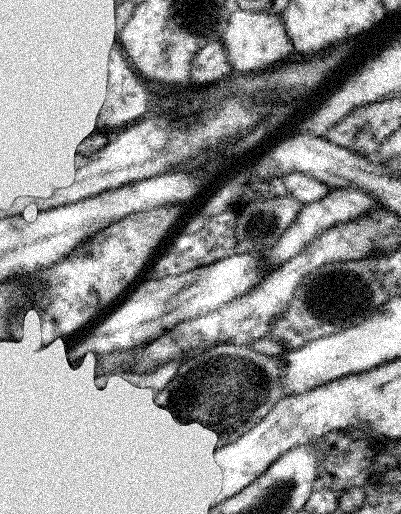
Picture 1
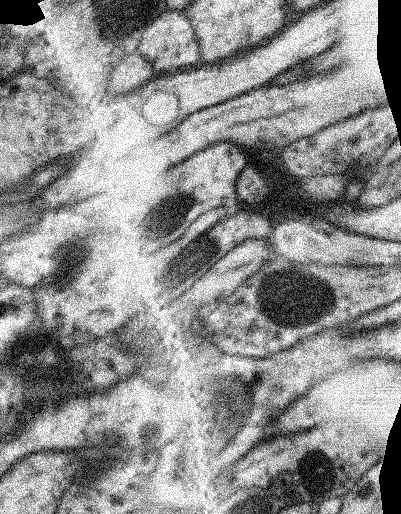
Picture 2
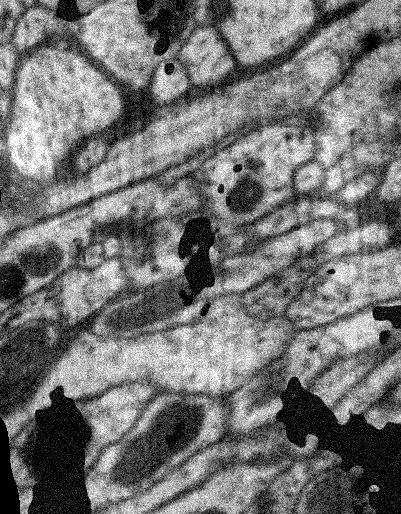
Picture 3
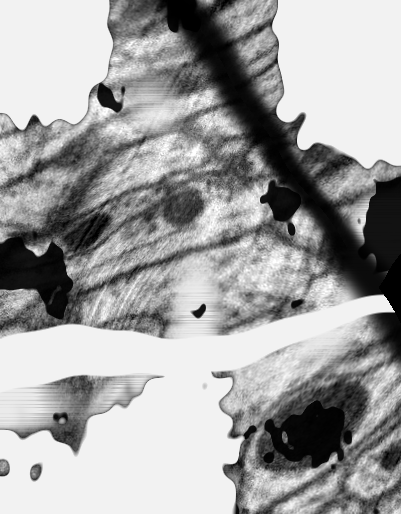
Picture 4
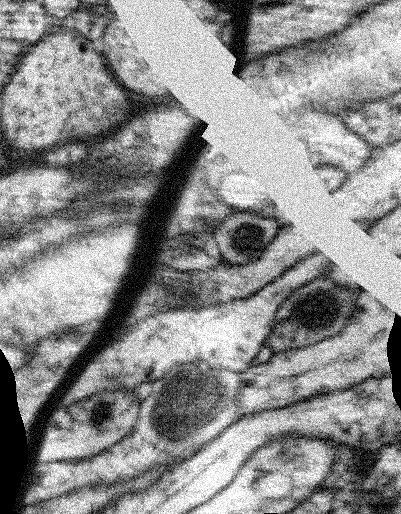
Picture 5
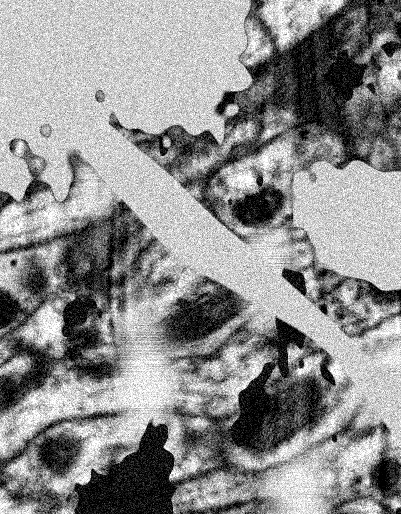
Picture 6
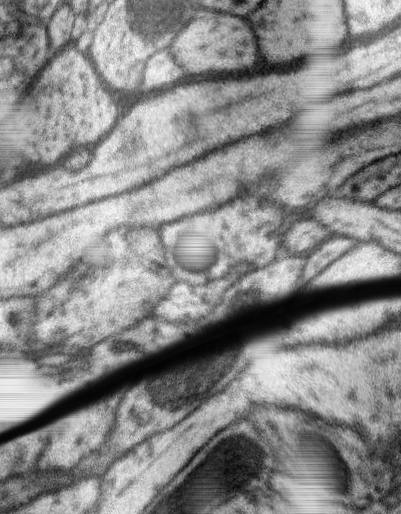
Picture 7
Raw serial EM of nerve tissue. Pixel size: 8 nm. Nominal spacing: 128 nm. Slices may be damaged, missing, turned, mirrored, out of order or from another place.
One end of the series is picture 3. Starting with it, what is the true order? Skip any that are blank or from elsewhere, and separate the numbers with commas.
3, 6, 2, 7, 1, 5, 4

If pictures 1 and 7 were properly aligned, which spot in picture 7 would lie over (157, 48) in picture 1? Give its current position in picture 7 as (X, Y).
(117, 49)

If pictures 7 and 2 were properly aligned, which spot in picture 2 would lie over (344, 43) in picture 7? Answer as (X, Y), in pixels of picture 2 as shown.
(295, 11)

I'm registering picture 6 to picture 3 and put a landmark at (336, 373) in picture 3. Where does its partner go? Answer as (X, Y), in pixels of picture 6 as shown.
(350, 393)

